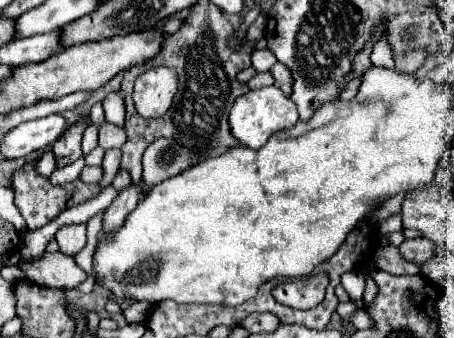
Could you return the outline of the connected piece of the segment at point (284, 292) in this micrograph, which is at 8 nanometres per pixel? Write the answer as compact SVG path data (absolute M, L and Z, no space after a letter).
M323 272L315 274L311 278L281 282L273 288L273 298L285 306L299 308L299 310L315 308L325 296L327 282L329 282L329 278Z

